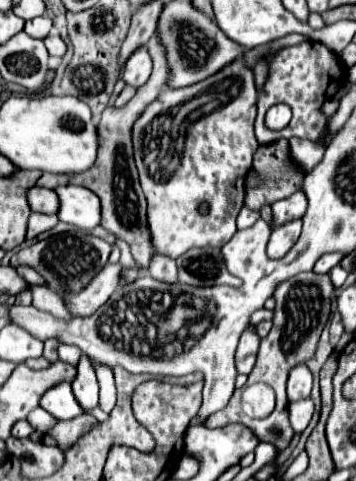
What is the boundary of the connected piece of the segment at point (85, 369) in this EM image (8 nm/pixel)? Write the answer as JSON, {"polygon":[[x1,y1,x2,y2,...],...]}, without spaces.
{"polygon":[[88,356,80,358,76,366,76,376,72,380,72,392,84,410,98,406,98,382,94,378,94,366]]}

